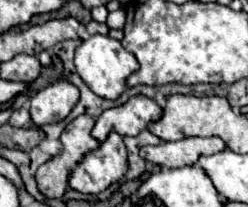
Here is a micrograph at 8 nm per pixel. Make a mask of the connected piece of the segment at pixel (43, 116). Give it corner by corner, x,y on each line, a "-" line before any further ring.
66,79
48,85
30,99
30,115
34,125
42,127
60,123
76,107
78,99
78,89

